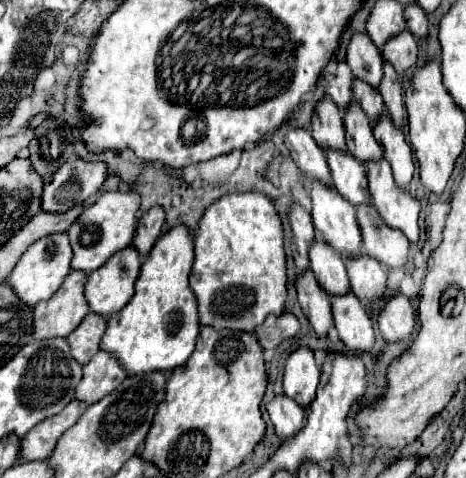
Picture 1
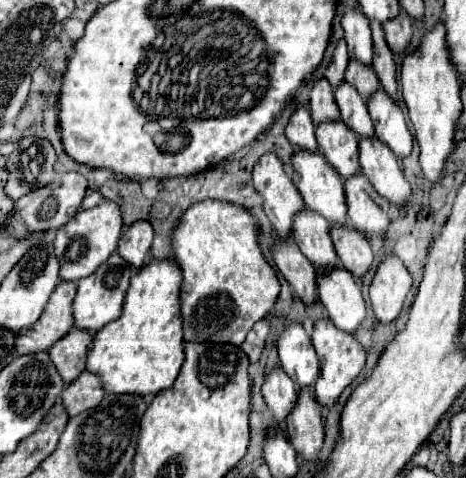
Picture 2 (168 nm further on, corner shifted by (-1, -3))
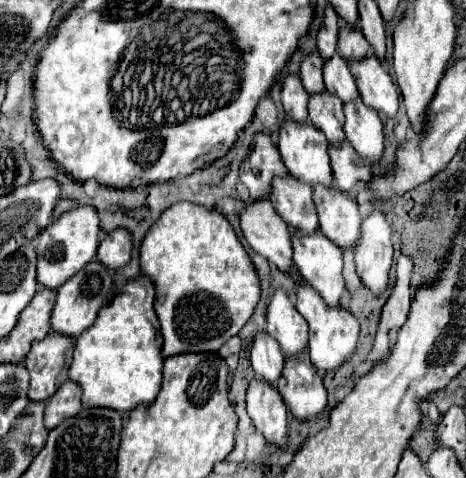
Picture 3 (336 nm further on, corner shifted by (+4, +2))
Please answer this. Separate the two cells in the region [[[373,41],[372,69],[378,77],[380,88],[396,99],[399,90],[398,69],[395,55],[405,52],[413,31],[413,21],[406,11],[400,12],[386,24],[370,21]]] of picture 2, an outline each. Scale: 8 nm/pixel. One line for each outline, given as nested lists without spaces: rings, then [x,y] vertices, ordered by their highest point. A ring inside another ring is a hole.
[[[400,8],[400,12],[386,24],[382,24],[389,48],[396,56],[405,52],[413,31],[413,21],[408,17],[406,11]]]
[[[370,21],[373,41],[372,69],[378,77],[380,88],[396,99],[399,90],[398,69],[396,68],[395,54],[391,52],[387,43],[382,24]]]

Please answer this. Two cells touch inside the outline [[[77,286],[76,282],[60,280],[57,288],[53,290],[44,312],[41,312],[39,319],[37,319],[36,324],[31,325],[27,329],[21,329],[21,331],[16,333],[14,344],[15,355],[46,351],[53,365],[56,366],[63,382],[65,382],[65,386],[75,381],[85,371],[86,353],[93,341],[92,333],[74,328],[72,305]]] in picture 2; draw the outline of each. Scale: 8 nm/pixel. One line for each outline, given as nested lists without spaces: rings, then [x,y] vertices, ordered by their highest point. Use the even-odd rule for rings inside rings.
[[[60,280],[36,324],[16,333],[15,355],[48,351],[74,328],[72,305],[78,284]]]
[[[72,328],[47,351],[65,386],[85,371],[86,353],[92,341],[92,333]]]

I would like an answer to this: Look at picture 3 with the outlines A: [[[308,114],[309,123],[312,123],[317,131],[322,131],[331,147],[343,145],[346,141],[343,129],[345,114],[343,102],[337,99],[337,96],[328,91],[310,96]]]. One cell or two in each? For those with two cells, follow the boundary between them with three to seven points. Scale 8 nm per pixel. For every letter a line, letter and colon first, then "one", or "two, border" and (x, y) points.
A: one

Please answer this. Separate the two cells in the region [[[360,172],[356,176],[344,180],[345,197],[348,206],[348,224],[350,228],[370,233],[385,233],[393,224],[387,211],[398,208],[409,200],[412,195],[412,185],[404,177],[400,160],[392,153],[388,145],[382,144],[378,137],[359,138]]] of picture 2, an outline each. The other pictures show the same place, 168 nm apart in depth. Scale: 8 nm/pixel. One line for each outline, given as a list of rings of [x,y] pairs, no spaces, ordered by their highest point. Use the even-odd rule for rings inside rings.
[[[376,136],[360,137],[358,157],[360,172],[369,179],[370,184],[373,184],[374,189],[376,189],[379,195],[385,197],[385,200],[389,200],[391,207],[398,208],[406,200],[409,200],[412,195],[412,185],[404,177],[400,160],[394,156],[388,145],[382,144],[381,140],[378,140]]]
[[[362,172],[344,180],[344,186],[350,228],[366,233],[387,232],[394,221],[387,215],[392,210],[389,200],[377,193]]]

